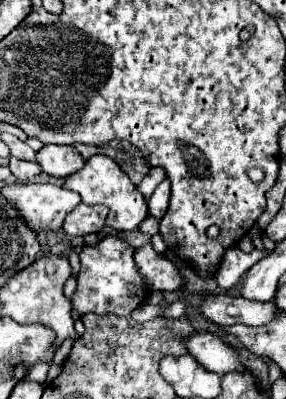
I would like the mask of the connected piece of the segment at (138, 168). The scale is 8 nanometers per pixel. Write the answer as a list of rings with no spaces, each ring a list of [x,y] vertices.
[[[112,140],[108,146],[102,146],[102,148],[94,148],[94,146],[86,146],[86,144],[74,144],[74,148],[80,152],[80,156],[84,160],[92,158],[94,154],[110,156],[130,176],[132,184],[136,184],[136,186],[150,172],[150,166],[146,166],[146,160],[142,160],[142,154],[126,140]]]

